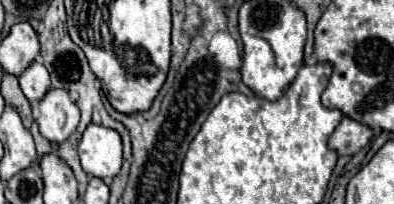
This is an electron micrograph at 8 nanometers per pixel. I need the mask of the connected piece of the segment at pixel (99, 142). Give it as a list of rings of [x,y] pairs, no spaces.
[[[89,124],[79,142],[79,158],[85,174],[115,178],[121,170],[121,136],[111,128]]]

